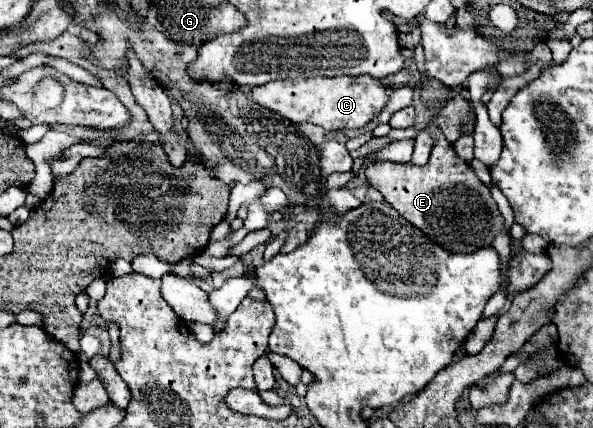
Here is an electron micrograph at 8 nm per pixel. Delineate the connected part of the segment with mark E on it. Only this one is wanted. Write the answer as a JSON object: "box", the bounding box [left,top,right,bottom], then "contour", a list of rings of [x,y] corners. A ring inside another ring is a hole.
{"box":[366,116,504,254],"contour":[[[430,116],[426,124],[434,140],[428,164],[416,166],[412,162],[400,164],[376,160],[366,168],[366,178],[400,216],[420,228],[432,242],[448,252],[472,254],[480,248],[492,246],[496,236],[504,232],[504,218],[492,200],[490,188],[480,182],[468,162],[456,156],[452,144],[446,140],[434,118],[436,116]]]}

